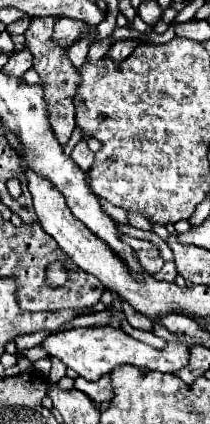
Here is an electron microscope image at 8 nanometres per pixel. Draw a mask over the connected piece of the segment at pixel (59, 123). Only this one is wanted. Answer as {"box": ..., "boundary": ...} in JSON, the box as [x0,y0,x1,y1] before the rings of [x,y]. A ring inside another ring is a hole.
{"box":[26,17,80,145],"boundary":[[[40,17],[40,19],[32,19],[26,35],[28,41],[28,49],[34,55],[34,71],[44,79],[44,93],[46,93],[46,103],[48,103],[48,115],[50,115],[50,125],[54,129],[54,135],[58,137],[58,141],[62,145],[68,143],[76,121],[74,121],[74,93],[78,89],[78,81],[80,81],[80,71],[70,63],[70,59],[66,57],[66,51],[60,49],[50,37],[52,37],[52,29],[54,29],[54,19],[58,17]]]}

